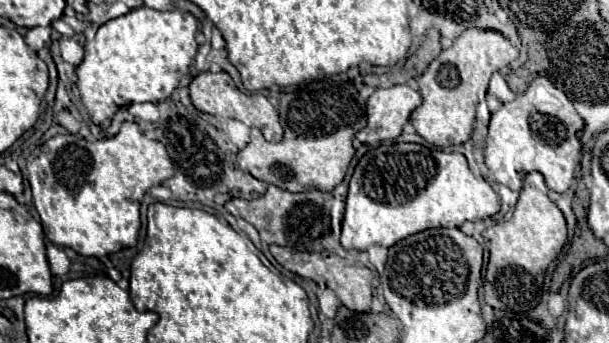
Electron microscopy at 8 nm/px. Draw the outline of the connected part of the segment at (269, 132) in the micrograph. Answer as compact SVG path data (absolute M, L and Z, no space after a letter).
M201 72L201 74L197 74L189 86L189 94L191 94L193 106L201 112L207 112L213 116L223 116L223 118L235 118L247 126L255 126L263 132L265 140L269 140L269 142L279 142L283 138L283 128L279 124L279 114L277 114L275 106L263 94L241 92L227 72L217 72L217 74Z

